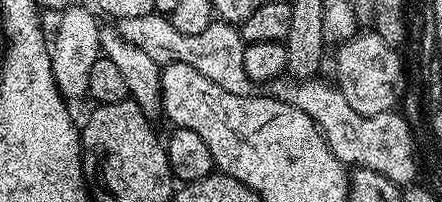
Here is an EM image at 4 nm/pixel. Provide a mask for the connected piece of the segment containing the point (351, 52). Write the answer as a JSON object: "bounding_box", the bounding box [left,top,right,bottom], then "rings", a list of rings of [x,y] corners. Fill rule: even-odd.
{"bounding_box":[334,30,406,115],"rings":[[[373,30],[354,34],[350,39],[343,42],[337,49],[338,56],[334,59],[334,71],[338,74],[336,86],[344,93],[344,101],[356,109],[356,113],[361,115],[375,115],[385,111],[395,110],[402,99],[402,90],[406,87],[406,71],[402,68],[402,59],[397,54],[395,48],[389,47],[387,43]]]}

